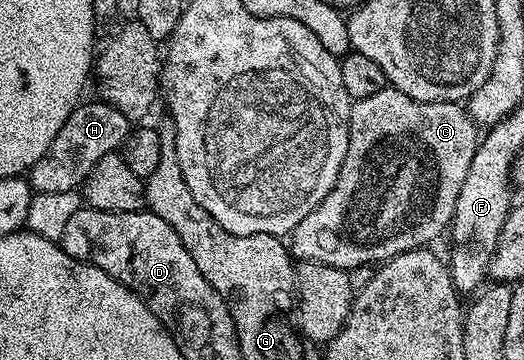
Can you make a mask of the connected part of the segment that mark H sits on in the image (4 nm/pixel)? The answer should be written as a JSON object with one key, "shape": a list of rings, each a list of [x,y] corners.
{"shape":[[[81,102],[66,118],[62,130],[58,130],[58,138],[50,142],[50,150],[38,158],[38,162],[27,173],[26,179],[32,185],[33,193],[45,192],[55,194],[62,190],[77,191],[84,179],[98,166],[98,158],[106,158],[106,154],[123,149],[124,139],[128,137],[130,123],[126,114],[107,102],[87,104]]]}

